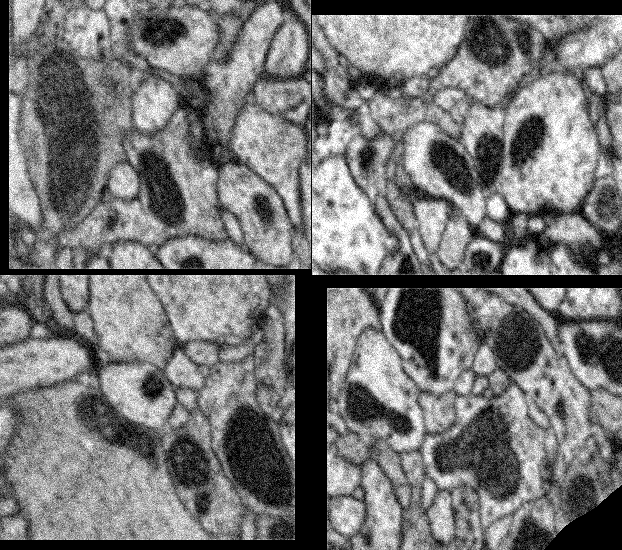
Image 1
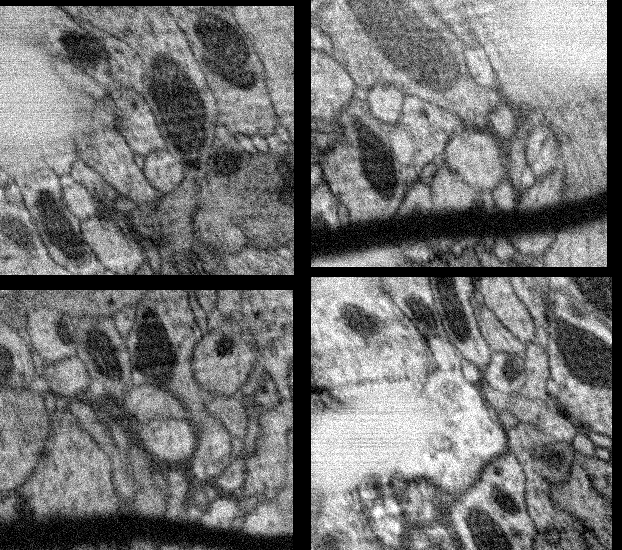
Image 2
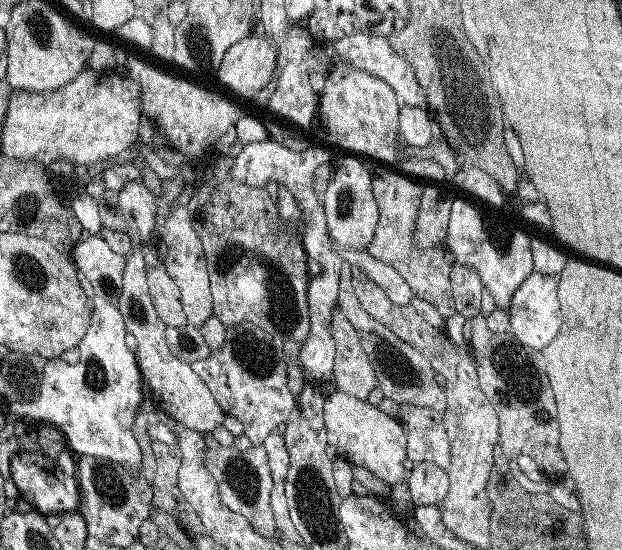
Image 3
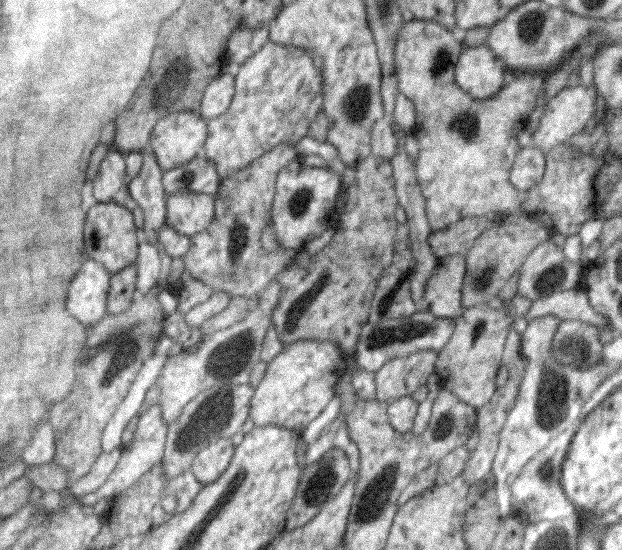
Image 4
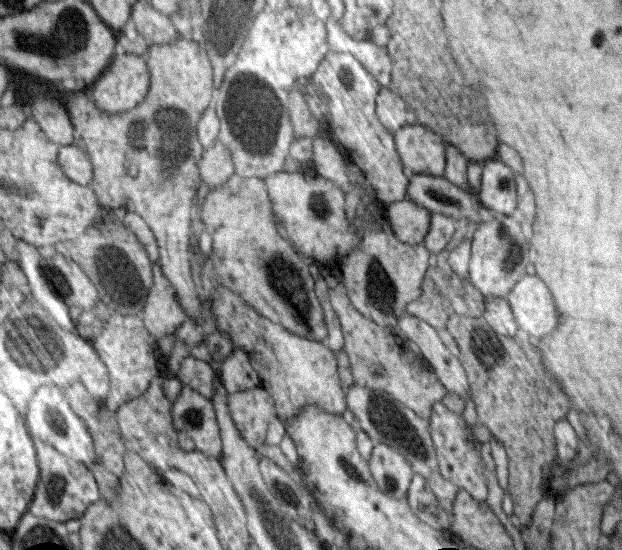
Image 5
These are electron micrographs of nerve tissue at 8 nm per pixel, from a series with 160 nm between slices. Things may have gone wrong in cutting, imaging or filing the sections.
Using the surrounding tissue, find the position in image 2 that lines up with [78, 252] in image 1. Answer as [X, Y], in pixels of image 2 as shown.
[469, 111]

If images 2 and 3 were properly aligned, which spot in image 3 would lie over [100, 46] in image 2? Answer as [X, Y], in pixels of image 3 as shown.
[397, 356]

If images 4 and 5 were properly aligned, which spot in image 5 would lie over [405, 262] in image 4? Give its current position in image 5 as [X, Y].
[201, 265]

